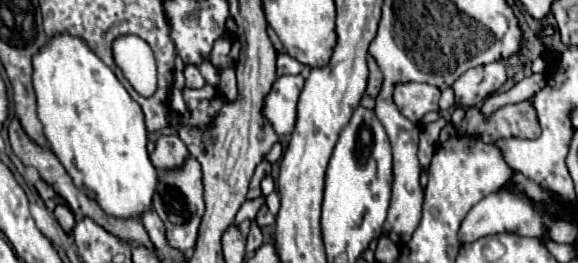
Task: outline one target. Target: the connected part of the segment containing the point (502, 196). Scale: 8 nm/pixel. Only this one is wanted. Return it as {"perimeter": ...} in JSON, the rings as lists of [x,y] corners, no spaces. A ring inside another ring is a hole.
{"perimeter":[[[501,189],[501,191],[495,191],[487,197],[483,197],[477,205],[471,207],[471,211],[465,215],[465,219],[461,223],[459,241],[471,243],[471,241],[477,241],[481,237],[499,235],[499,233],[515,233],[521,237],[541,239],[545,233],[545,221],[543,221],[543,215],[531,203],[523,201],[521,197],[517,197],[515,193],[511,193],[507,189]]]}

